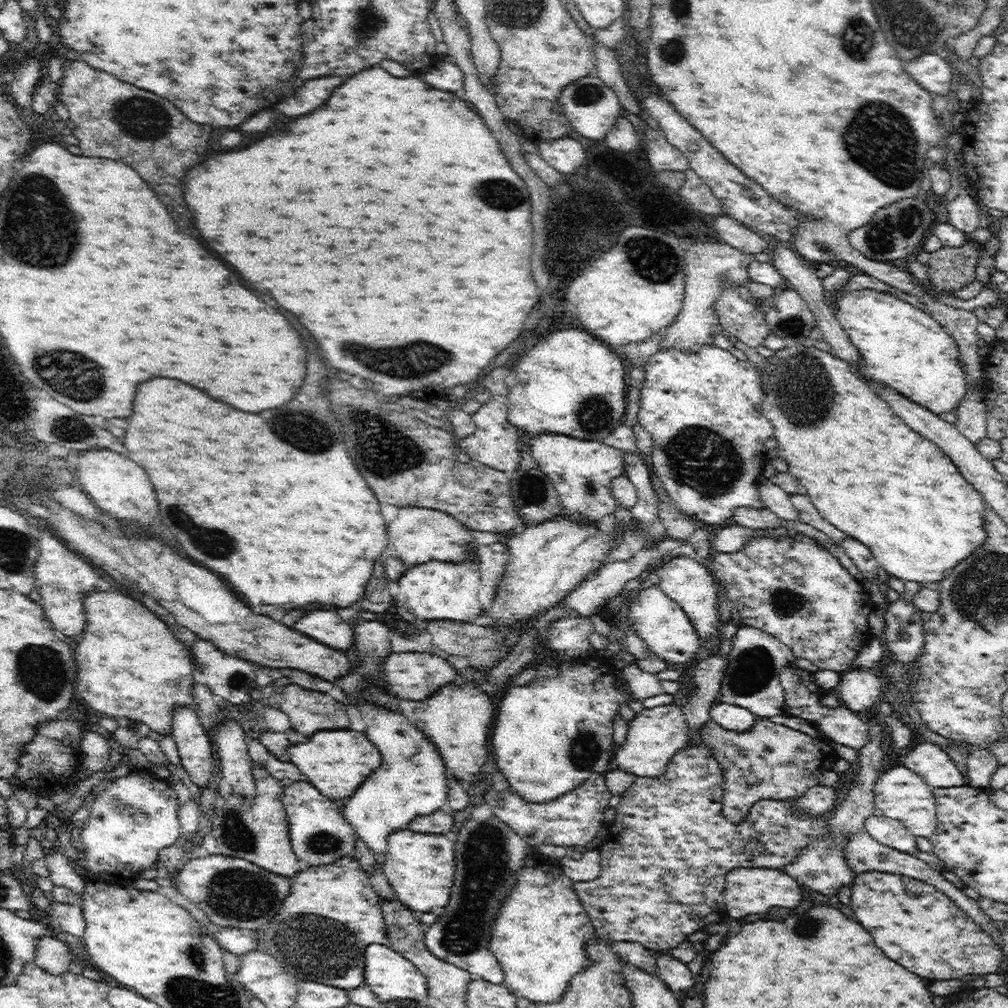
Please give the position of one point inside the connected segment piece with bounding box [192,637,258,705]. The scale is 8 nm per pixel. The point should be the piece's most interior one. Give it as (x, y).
(227, 676)

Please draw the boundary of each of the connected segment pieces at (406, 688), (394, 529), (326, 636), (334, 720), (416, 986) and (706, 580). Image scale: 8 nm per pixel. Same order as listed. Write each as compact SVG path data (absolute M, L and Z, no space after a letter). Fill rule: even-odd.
M392 652L388 654L388 660L382 666L384 672L384 682L386 690L398 698L408 698L408 700L424 700L432 696L438 688L444 684L454 682L456 670L442 658L434 654L420 654L420 652Z
M400 507L397 516L388 524L388 540L394 546L394 552L398 558L404 560L406 568L412 568L416 564L428 563L436 560L446 563L460 563L474 545L476 552L478 545L468 533L462 523L445 512L422 507Z
M314 610L302 616L300 622L294 624L296 630L316 638L318 642L328 644L330 648L346 650L352 644L352 628L346 624L336 612L330 610Z
M288 684L282 692L282 710L290 716L292 726L304 736L312 736L318 730L350 726L342 702L324 692L304 690L296 684Z
M372 943L366 947L364 952L364 983L370 986L382 1005L396 999L412 999L424 1002L427 998L426 976L407 958L384 944Z
M678 556L668 558L657 571L659 587L684 610L700 637L700 643L714 637L720 638L718 583L711 569L700 566L690 556Z

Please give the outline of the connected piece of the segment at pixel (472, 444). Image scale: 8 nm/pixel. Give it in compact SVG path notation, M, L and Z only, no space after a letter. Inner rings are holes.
M496 368L492 372L484 375L479 383L492 392L491 400L484 403L478 411L472 415L472 420L476 423L476 431L466 438L456 439L456 447L464 450L472 457L473 462L482 463L484 466L504 471L505 473L515 471L520 464L520 440L524 436L524 444L527 444L528 436L524 431L516 429L514 424L510 424L507 419L509 386L504 381L504 370Z

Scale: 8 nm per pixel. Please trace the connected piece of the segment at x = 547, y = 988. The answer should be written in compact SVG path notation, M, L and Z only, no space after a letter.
M536 849L526 858L514 892L506 896L500 908L489 949L498 959L504 971L504 981L516 998L546 1004L556 1002L566 992L576 972L588 966L585 946L595 935L592 921L574 891L574 882L562 871L559 859L544 855Z

